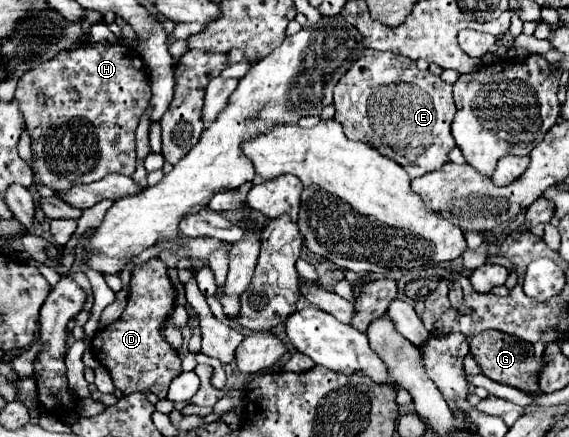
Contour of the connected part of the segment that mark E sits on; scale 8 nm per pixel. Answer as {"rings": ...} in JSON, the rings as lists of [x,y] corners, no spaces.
{"rings":[[[364,49],[352,69],[334,87],[334,119],[352,141],[366,141],[382,155],[394,159],[416,179],[448,163],[448,153],[456,147],[450,123],[456,107],[452,85],[430,71],[420,71],[414,61],[390,51]]]}

